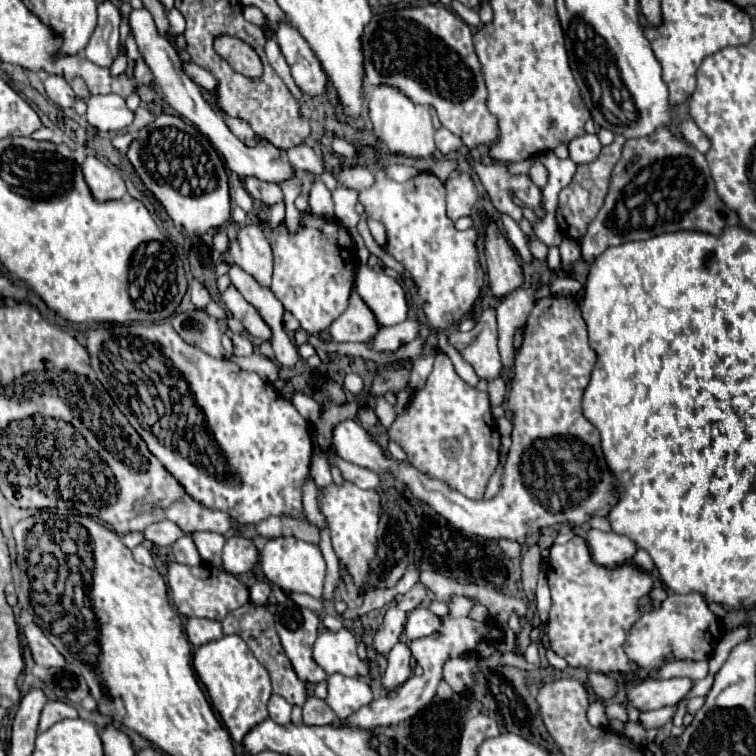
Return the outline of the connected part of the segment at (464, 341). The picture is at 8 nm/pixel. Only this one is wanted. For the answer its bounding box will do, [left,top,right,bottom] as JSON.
[449,311,501,381]

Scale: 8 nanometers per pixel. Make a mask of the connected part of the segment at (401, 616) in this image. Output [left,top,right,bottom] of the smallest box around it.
[373,605,407,655]

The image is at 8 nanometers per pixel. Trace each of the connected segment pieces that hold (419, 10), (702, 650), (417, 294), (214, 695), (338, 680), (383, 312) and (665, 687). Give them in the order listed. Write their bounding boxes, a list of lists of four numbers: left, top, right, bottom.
[[363,5,499,147],[625,593,721,671],[359,163,481,329],[193,635,271,743],[327,675,373,719],[355,267,407,327],[625,679,693,713]]

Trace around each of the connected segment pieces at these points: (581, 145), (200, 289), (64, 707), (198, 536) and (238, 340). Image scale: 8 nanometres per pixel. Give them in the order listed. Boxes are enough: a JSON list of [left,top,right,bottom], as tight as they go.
[[569,133,601,163],[189,279,211,309],[39,701,77,731],[193,533,225,569],[233,335,253,355]]

